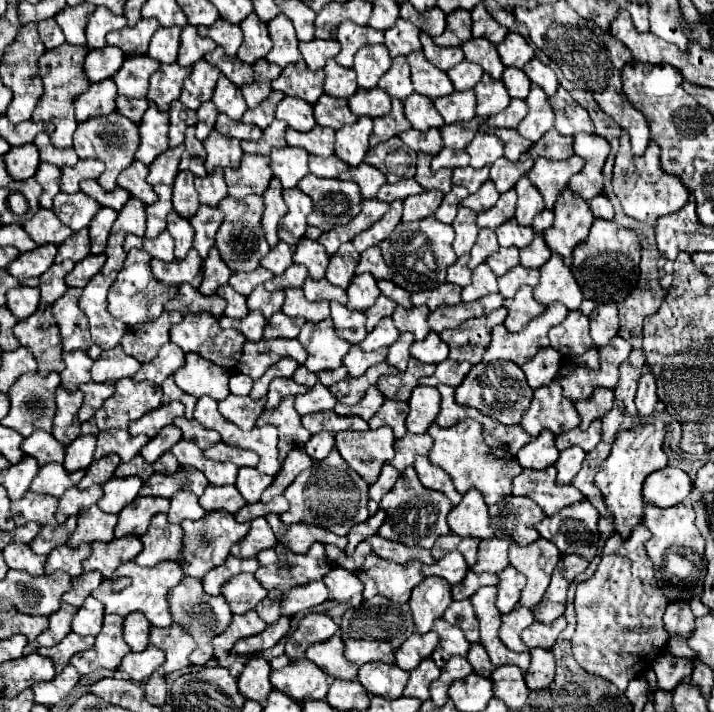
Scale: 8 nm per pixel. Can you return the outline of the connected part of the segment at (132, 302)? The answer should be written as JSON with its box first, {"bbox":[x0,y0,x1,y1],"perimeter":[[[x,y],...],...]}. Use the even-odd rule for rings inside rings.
{"bbox":[109,250,177,326],"perimeter":[[[131,250],[115,284],[109,288],[109,312],[127,326],[141,322],[155,322],[163,314],[165,304],[177,294],[177,286],[165,286],[163,282],[157,282],[157,278],[153,278],[149,262],[151,262],[149,252]]]}

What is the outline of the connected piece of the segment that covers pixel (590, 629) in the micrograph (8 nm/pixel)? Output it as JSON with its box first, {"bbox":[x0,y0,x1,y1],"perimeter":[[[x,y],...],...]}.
{"bbox":[573,524,669,692],"perimeter":[[[637,524],[631,530],[629,538],[621,538],[617,532],[605,542],[601,562],[597,566],[597,572],[581,582],[575,592],[575,612],[577,612],[577,630],[573,634],[573,656],[575,660],[595,676],[603,676],[609,682],[613,682],[619,690],[625,692],[629,680],[641,676],[657,658],[659,652],[665,650],[669,634],[665,634],[663,628],[663,614],[669,604],[667,596],[663,594],[663,588],[655,580],[655,566],[645,554],[645,542],[649,540],[649,530],[645,526]]]}

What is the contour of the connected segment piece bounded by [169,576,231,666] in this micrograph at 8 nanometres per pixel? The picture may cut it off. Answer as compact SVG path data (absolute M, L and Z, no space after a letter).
M183 578L173 590L169 590L169 602L171 602L171 614L177 624L181 624L197 642L195 652L189 656L191 664L203 666L213 658L213 646L211 638L215 634L221 634L225 626L231 622L231 608L223 596L209 596L205 594L201 582L197 578Z

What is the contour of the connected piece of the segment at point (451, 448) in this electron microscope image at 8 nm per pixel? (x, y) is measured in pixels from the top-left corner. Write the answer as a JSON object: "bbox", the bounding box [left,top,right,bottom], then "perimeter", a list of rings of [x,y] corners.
{"bbox":[427,420,523,504],"perimeter":[[[463,420],[451,428],[441,428],[433,424],[427,432],[433,438],[433,448],[427,456],[433,464],[443,468],[451,476],[457,492],[465,494],[469,488],[477,488],[479,492],[483,492],[487,504],[495,504],[503,496],[511,494],[511,482],[523,468],[519,466],[517,458],[507,450],[493,450],[483,442],[479,422]]]}

